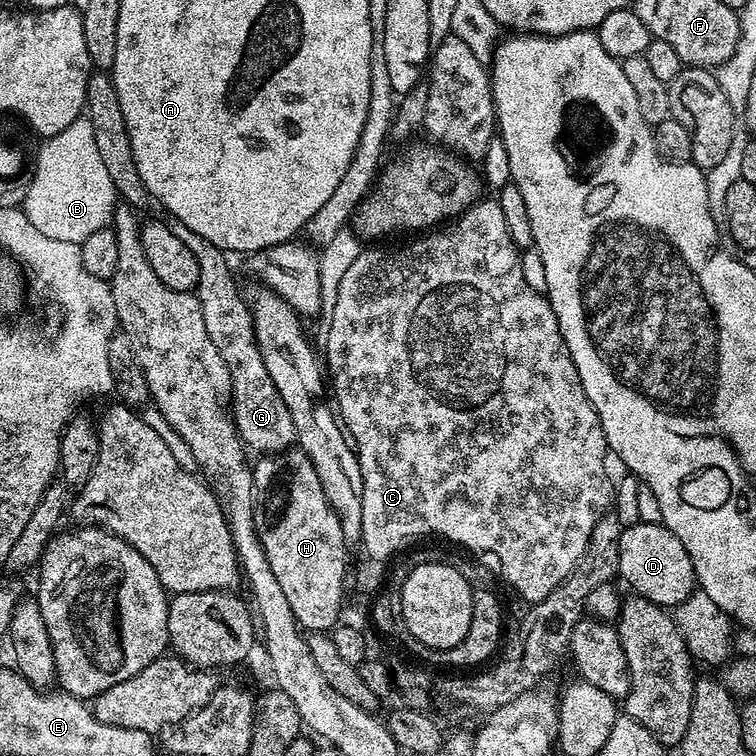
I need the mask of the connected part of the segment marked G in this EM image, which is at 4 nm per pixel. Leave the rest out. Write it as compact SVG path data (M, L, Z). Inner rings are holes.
M172 220L171 225L174 234L178 234L182 243L198 258L198 282L194 295L200 300L202 318L206 318L206 334L210 334L210 342L214 342L218 354L222 354L226 370L230 370L230 412L243 447L248 450L253 448L256 454L287 452L296 444L294 418L290 418L290 410L286 410L286 402L282 402L282 394L278 394L278 386L274 386L274 378L270 378L262 363L262 354L258 354L252 315L238 284L236 288L232 268L228 265L229 257L218 246L214 246L214 242L206 242L202 234L194 234L190 226L177 220Z

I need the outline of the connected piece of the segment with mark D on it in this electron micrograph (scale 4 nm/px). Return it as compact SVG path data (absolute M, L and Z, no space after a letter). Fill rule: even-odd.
M642 523L627 525L618 546L619 556L619 577L623 578L630 584L630 589L635 595L640 595L650 602L654 602L660 607L675 608L681 604L686 597L695 591L696 583L693 574L693 563L690 562L690 556L682 542L663 524Z

